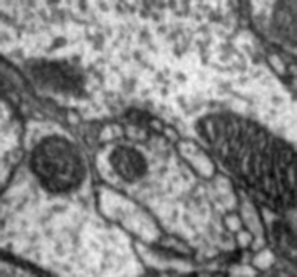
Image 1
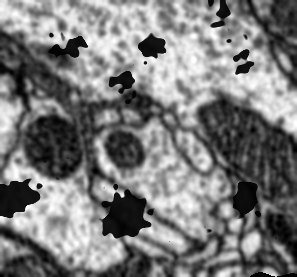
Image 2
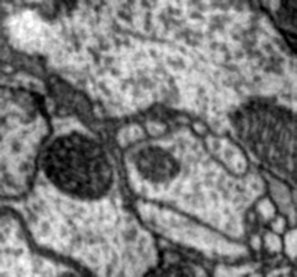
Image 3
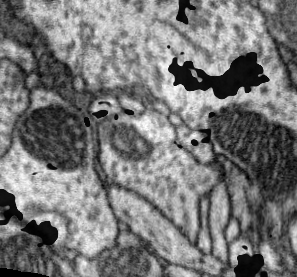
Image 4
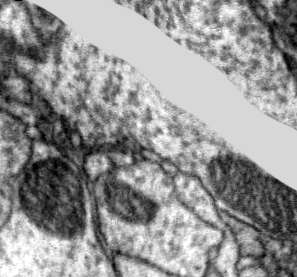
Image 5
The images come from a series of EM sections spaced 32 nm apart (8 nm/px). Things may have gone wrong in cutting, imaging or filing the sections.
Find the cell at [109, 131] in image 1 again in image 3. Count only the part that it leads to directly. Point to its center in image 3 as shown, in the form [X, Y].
[131, 133]

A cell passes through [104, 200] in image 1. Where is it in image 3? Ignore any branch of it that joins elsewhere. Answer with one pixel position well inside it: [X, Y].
[163, 220]

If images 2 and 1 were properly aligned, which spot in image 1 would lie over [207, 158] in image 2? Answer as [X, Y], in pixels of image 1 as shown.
[210, 166]

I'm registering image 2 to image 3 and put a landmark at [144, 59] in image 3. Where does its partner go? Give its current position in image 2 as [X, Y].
[129, 46]

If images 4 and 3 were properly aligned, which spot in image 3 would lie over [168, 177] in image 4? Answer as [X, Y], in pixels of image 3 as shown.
[207, 194]

